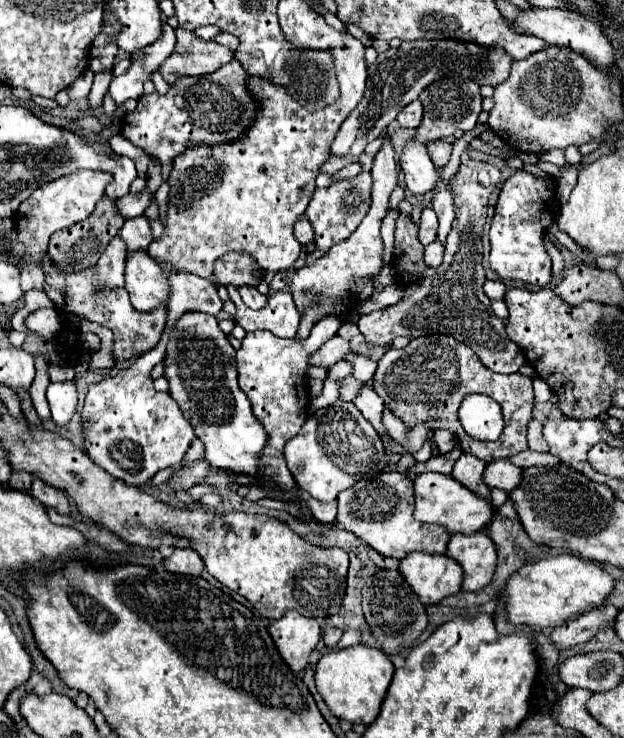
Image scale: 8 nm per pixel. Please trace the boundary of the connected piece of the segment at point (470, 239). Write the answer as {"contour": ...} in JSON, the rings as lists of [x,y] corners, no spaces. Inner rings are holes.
{"contour":[[[462,154],[462,164],[456,176],[452,178],[450,190],[454,196],[454,224],[448,234],[444,262],[438,266],[436,274],[424,278],[416,284],[410,284],[404,290],[404,296],[398,304],[376,310],[372,314],[360,316],[356,322],[358,330],[366,336],[368,346],[384,348],[392,344],[396,336],[418,338],[426,334],[448,334],[458,342],[468,344],[490,370],[500,374],[514,374],[520,366],[526,364],[522,350],[506,334],[488,334],[484,336],[484,326],[504,326],[504,322],[492,312],[490,298],[484,294],[484,268],[482,268],[482,232],[488,208],[488,196],[494,186],[500,182],[498,168],[476,162]]]}

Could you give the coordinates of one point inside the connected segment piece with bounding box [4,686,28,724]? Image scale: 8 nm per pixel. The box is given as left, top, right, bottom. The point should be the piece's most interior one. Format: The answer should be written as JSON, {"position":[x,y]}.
{"position":[12,707]}

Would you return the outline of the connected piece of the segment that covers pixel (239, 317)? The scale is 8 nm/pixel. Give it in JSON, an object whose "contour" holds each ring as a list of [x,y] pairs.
{"contour":[[[226,286],[232,302],[236,304],[236,324],[246,332],[270,330],[274,336],[294,338],[300,324],[300,314],[296,310],[292,295],[287,291],[278,291],[268,297],[266,308],[252,310],[246,308],[235,286]]]}

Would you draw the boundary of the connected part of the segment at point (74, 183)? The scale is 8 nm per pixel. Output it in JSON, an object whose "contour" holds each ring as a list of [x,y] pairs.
{"contour":[[[78,170],[70,176],[58,178],[54,182],[48,182],[32,192],[28,200],[24,200],[16,212],[16,226],[18,226],[18,240],[26,244],[26,252],[30,258],[30,264],[24,264],[22,268],[22,292],[28,290],[42,290],[44,286],[44,272],[38,266],[38,258],[46,254],[50,236],[66,226],[72,226],[84,218],[90,216],[96,202],[104,196],[104,188],[110,184],[110,174],[104,172],[92,172],[92,170]]]}

